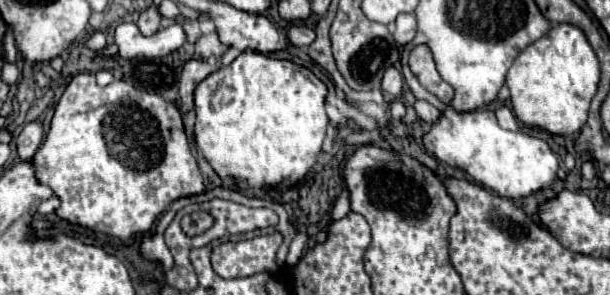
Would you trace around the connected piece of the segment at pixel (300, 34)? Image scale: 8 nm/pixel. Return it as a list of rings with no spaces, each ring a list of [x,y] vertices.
[[[292,25],[292,29],[288,31],[288,39],[294,47],[308,47],[316,39],[316,31],[310,29],[310,27]]]

